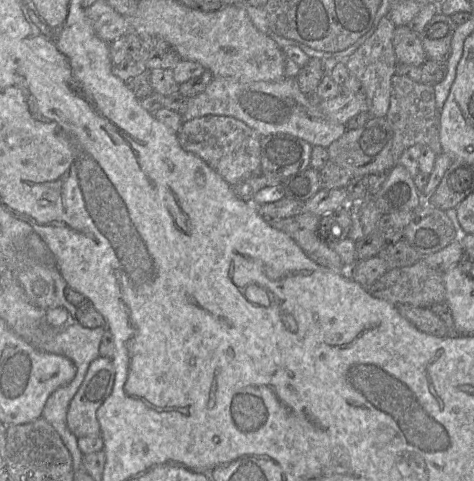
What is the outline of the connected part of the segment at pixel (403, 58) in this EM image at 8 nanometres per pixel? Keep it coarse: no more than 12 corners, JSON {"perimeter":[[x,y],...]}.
{"perimeter":[[395,28],[397,63],[421,66],[427,59],[419,33]]}

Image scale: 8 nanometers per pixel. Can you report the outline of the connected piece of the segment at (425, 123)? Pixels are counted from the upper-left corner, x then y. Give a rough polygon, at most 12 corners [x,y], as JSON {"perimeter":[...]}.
{"perimeter":[[392,77],[395,165],[413,145],[443,152],[433,85]]}

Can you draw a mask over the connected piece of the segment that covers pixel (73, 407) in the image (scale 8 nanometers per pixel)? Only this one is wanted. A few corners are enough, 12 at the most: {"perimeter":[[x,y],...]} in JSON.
{"perimeter":[[111,359],[90,363],[67,411],[77,438],[100,435],[96,412],[111,394]]}

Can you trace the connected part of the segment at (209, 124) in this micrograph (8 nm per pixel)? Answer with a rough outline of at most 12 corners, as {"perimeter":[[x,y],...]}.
{"perimeter":[[231,116],[184,122],[180,146],[229,185],[260,173],[262,137]]}

